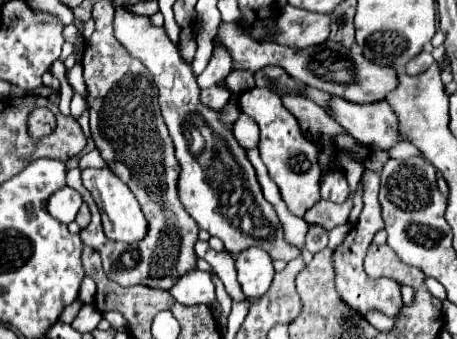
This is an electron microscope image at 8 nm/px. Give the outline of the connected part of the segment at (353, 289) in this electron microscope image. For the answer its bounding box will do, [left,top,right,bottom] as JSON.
[334,169,402,319]

